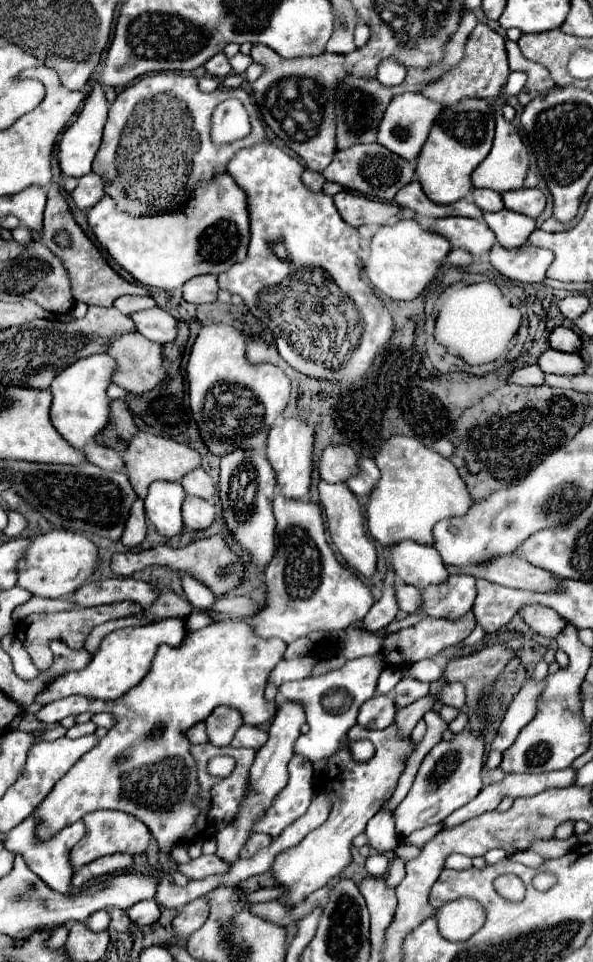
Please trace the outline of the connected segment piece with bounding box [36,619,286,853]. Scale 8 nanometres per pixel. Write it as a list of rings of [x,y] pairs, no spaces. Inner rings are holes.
[[[224,619],[196,633],[188,633],[186,645],[182,645],[180,649],[174,649],[170,645],[160,645],[154,665],[150,673],[144,677],[144,681],[116,701],[98,701],[82,695],[72,695],[44,705],[36,713],[36,719],[42,723],[60,723],[68,715],[80,715],[86,711],[110,713],[114,715],[116,723],[106,733],[106,737],[98,743],[98,747],[86,753],[86,757],[82,757],[82,761],[78,761],[78,765],[74,765],[74,769],[70,769],[70,773],[66,773],[66,777],[58,781],[58,785],[54,785],[54,793],[50,793],[46,801],[42,801],[42,805],[36,811],[36,817],[40,821],[38,837],[46,839],[56,831],[64,829],[66,825],[80,821],[90,811],[118,809],[146,823],[150,827],[152,837],[158,841],[160,851],[170,853],[178,845],[186,829],[194,825],[194,817],[196,817],[192,799],[194,799],[194,793],[198,791],[198,781],[196,781],[194,759],[188,753],[190,741],[186,739],[186,731],[194,723],[204,721],[218,705],[236,707],[242,713],[246,725],[262,725],[268,719],[272,719],[276,713],[276,703],[264,699],[264,687],[270,671],[284,657],[284,651],[286,651],[286,643],[282,643],[280,639],[260,639],[252,633],[246,621]]]

